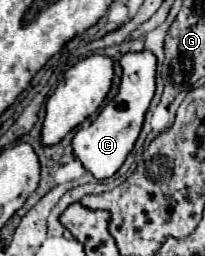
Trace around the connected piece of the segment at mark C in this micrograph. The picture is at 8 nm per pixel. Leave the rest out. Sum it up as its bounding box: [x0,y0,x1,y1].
[72,51,156,179]

